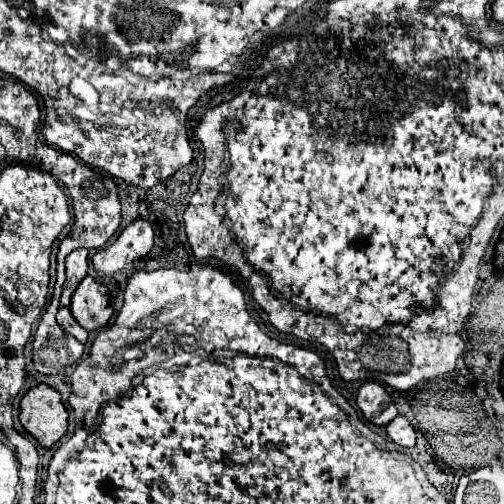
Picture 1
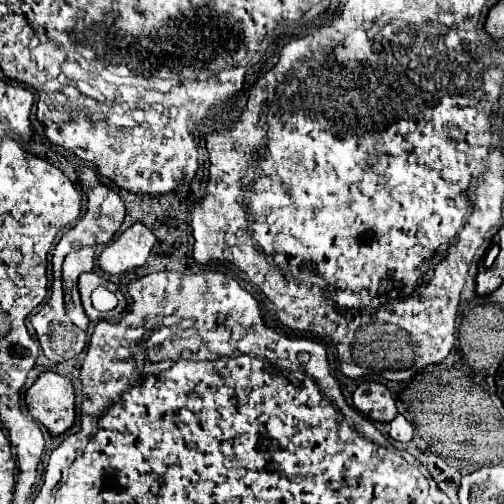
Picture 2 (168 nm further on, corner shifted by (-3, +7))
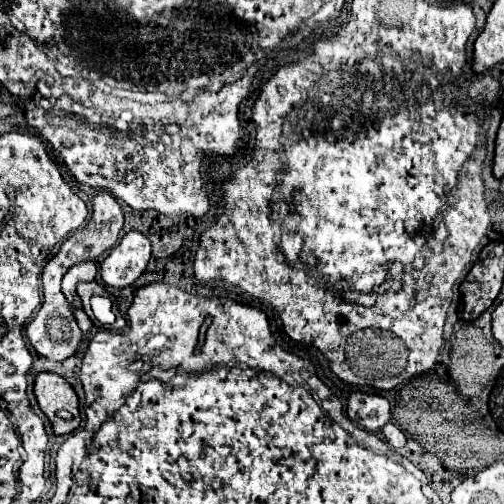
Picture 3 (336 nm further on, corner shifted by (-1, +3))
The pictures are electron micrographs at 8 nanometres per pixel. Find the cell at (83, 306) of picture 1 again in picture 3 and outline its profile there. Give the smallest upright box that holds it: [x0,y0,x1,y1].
[78,281,108,323]

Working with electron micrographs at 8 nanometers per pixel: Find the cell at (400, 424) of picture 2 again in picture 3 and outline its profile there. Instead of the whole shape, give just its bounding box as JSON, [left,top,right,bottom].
[382,423,406,449]

